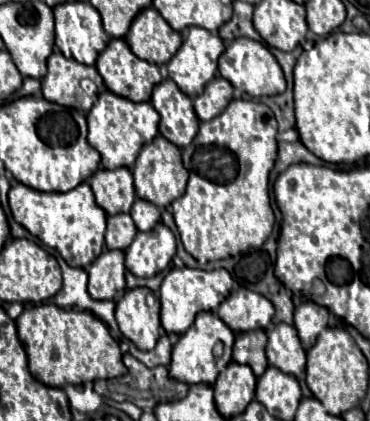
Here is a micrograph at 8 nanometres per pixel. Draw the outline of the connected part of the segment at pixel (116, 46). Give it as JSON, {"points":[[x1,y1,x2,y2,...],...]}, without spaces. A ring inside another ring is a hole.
{"points":[[124,39,110,41,108,49,100,53,96,69,108,91,134,103,150,101,154,85,162,81,160,69,154,63,138,59]]}

